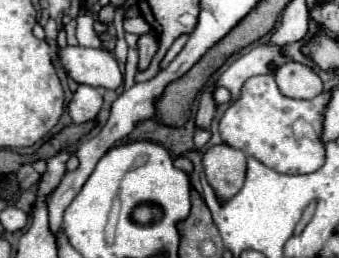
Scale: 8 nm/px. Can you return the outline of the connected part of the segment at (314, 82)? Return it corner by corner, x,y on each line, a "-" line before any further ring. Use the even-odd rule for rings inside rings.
287,62
275,72
275,80
279,90
289,98
311,100
323,92
321,78
305,64

